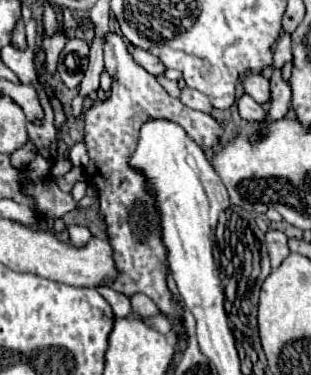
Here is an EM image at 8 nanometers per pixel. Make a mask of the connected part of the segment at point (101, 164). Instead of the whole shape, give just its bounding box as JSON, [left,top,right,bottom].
[86,33,224,349]

